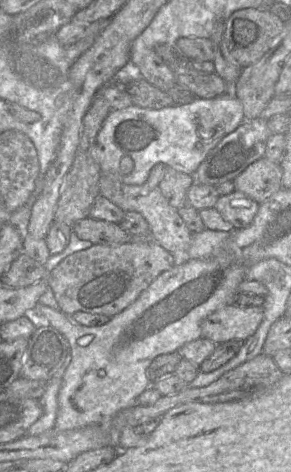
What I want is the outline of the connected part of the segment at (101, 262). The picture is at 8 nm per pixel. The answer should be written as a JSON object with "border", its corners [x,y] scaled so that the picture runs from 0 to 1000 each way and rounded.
{"border":[[[454,506],[412,519],[326,519],[302,528],[251,536],[165,576],[158,595],[179,614],[203,655],[244,669],[261,661],[351,665],[388,672],[450,646],[533,589],[598,566],[591,536],[540,513],[509,506]]]}

